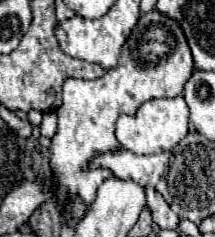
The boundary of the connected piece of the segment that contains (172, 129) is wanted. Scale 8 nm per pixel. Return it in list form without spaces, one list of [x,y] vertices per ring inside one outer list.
[[[183,95],[173,99],[151,99],[149,103],[141,105],[135,115],[119,115],[115,123],[115,135],[121,149],[127,149],[135,155],[151,155],[169,151],[175,147],[189,131],[189,109]]]

